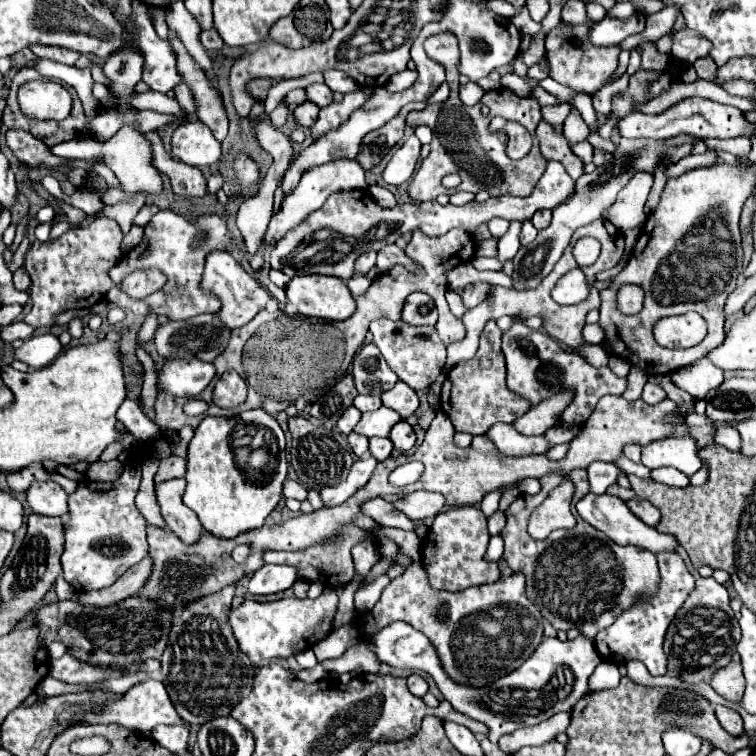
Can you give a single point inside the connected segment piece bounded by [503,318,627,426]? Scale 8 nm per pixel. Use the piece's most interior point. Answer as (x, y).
(537, 367)

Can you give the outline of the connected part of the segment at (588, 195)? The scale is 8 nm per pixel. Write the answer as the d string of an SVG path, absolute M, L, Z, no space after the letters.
M679 136L675 140L653 140L653 142L621 138L617 150L613 152L613 160L595 168L591 174L581 176L575 182L575 192L565 202L561 202L559 206L553 208L555 222L551 222L545 230L539 230L539 236L531 244L519 248L519 252L513 258L513 266L515 266L513 288L515 290L535 288L553 270L555 262L561 258L563 250L567 248L573 232L585 224L591 224L593 220L599 220L603 216L603 212L615 202L617 192L623 188L623 184L627 184L631 174L635 174L637 170L653 172L659 158L665 158L667 162L675 162L677 158L691 154L691 142L693 142L693 138L689 138L689 136Z

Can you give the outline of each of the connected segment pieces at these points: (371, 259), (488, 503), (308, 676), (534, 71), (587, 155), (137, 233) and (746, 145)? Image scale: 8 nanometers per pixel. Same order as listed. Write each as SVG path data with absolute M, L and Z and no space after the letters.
M375 250L363 252L363 256L359 256L359 260L355 262L355 272L357 274L367 274L375 266L375 260L377 260L377 252Z
M503 486L501 488L495 488L495 490L491 490L489 494L485 494L485 498L483 498L483 502L481 502L481 512L485 514L485 516L491 516L497 508L499 508L499 498L501 498L501 494L503 494Z
M317 664L317 666L311 668L311 670L299 670L299 672L297 672L297 678L303 680L303 682L317 682L317 680L321 680L321 678L325 678L325 676L327 676L327 672L323 670L321 664Z
M543 58L539 64L535 64L535 66L531 66L529 68L529 78L537 78L537 80L545 80L547 76L549 76L549 62L547 62L547 58Z
M581 142L571 146L571 150L583 160L583 164L591 164L593 162L593 146L589 142Z
M131 226L129 234L125 236L125 240L123 240L121 246L125 246L127 250L131 250L131 248L135 248L141 240L143 240L143 226Z
M731 138L731 140L705 140L707 150L715 152L731 152L737 158L747 156L751 152L751 140L747 138Z

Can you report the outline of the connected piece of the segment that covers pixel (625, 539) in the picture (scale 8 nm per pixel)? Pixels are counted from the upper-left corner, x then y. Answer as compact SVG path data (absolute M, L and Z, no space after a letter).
M607 493L601 495L587 494L585 498L581 498L577 502L577 512L585 522L589 522L591 526L595 526L603 534L607 534L619 546L639 546L639 548L645 548L645 550L649 550L653 554L677 552L677 548L679 548L679 542L677 542L675 536L661 534L655 528L643 524L631 510L625 508L625 502L621 498L615 498L613 495Z

